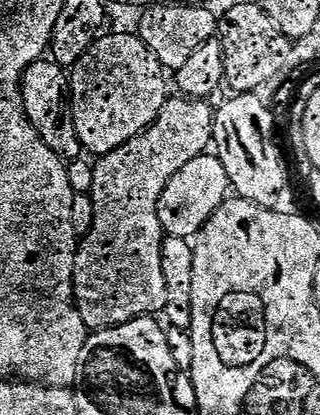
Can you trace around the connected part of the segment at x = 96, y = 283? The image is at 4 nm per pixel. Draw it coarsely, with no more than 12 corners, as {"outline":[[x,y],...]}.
{"outline":[[168,99],[98,157],[75,254],[89,330],[165,306],[157,206],[212,147],[207,100]]}

